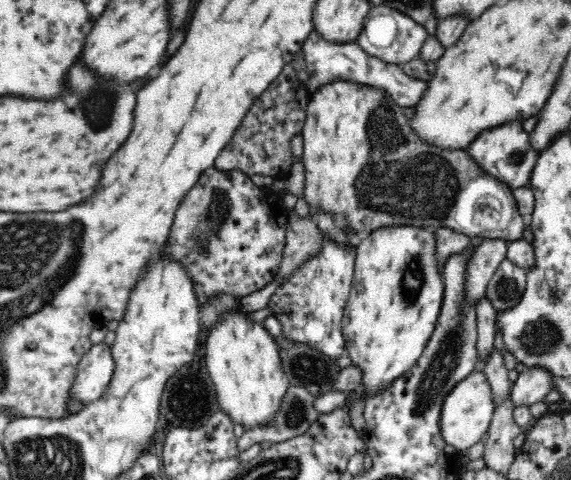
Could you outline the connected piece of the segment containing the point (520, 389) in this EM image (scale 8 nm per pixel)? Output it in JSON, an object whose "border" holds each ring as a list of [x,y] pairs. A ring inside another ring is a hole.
{"border":[[[529,367],[521,372],[510,389],[510,400],[514,407],[533,405],[544,401],[552,390],[552,377],[548,371],[538,367]]]}

